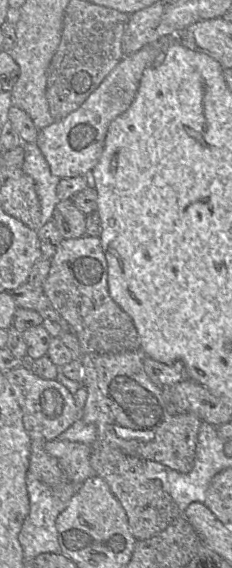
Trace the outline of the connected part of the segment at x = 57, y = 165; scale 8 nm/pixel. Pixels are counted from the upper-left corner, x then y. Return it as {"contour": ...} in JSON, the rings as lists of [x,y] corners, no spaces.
{"contour":[[[177,34],[171,39],[145,45],[137,52],[124,56],[78,109],[38,131],[35,143],[48,162],[53,175],[59,178],[72,178],[92,171],[102,155],[110,123],[124,113],[134,101],[143,72],[160,47],[172,42],[180,42],[192,50],[197,50],[194,38],[188,34]]]}

